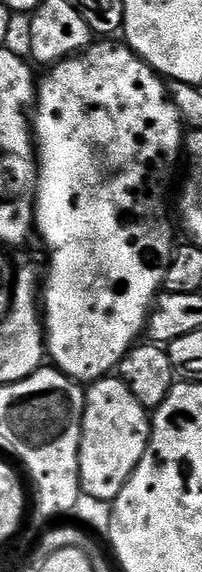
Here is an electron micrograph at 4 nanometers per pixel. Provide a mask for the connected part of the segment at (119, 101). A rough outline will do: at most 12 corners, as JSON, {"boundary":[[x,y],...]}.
{"boundary":[[127,43],[39,77],[44,347],[103,380],[174,251],[186,140]]}

